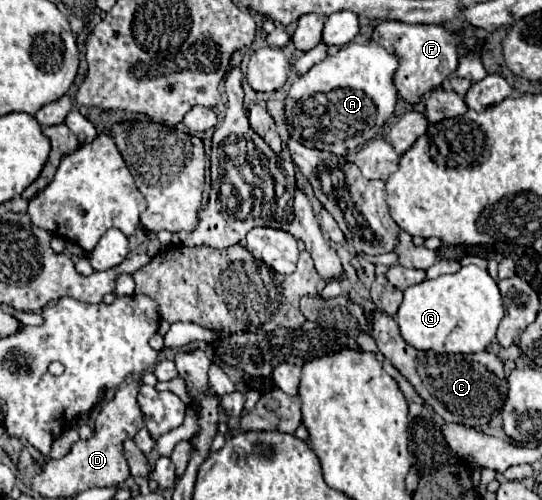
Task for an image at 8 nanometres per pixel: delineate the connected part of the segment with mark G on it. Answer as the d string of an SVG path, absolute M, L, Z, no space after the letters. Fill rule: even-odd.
M464 266L456 274L438 276L406 288L404 302L396 312L402 338L416 350L432 350L436 354L468 354L486 350L486 346L496 338L496 328L502 318L502 294L494 278L478 266Z

